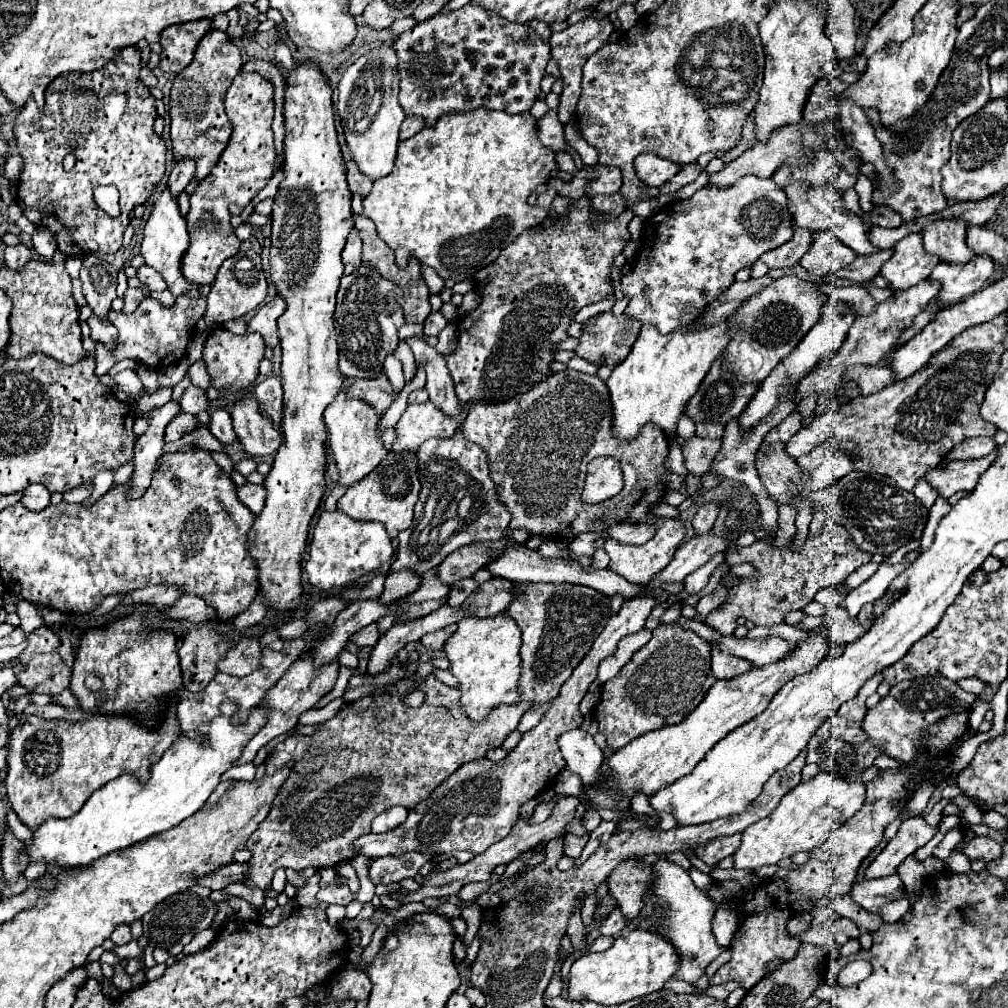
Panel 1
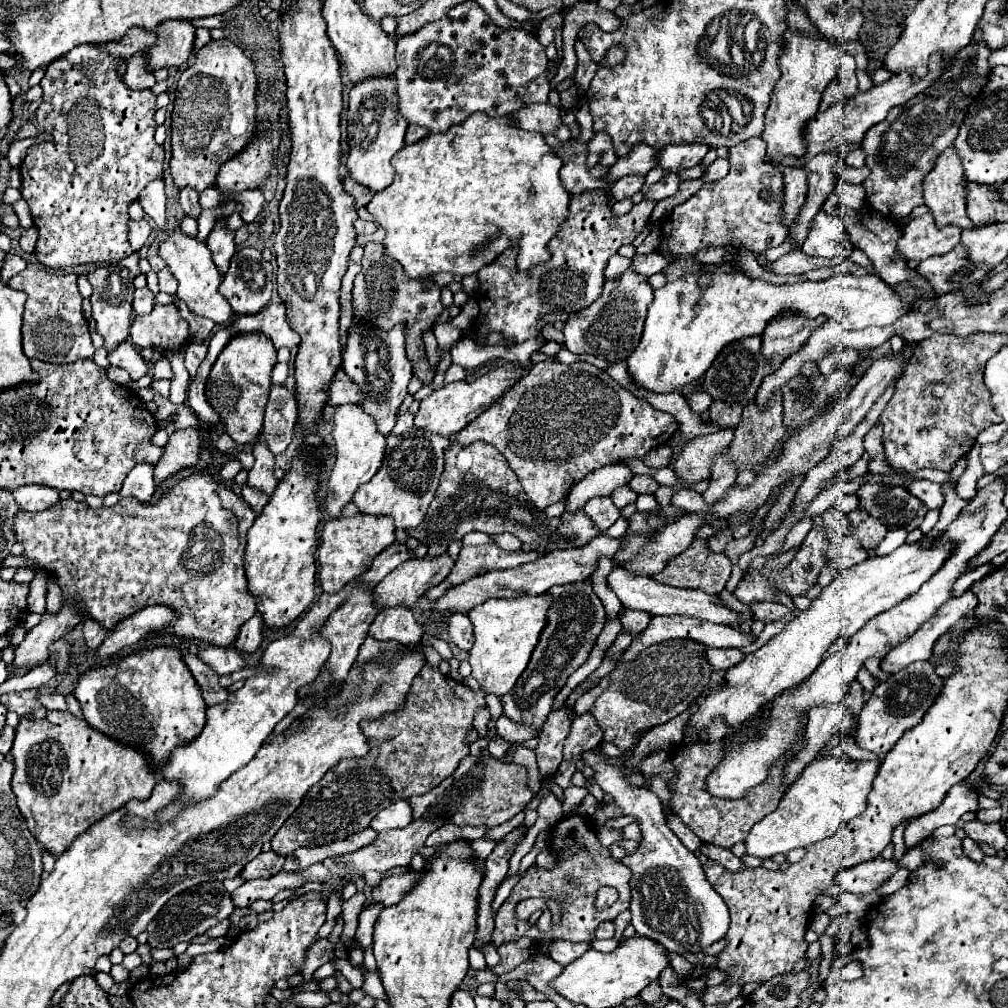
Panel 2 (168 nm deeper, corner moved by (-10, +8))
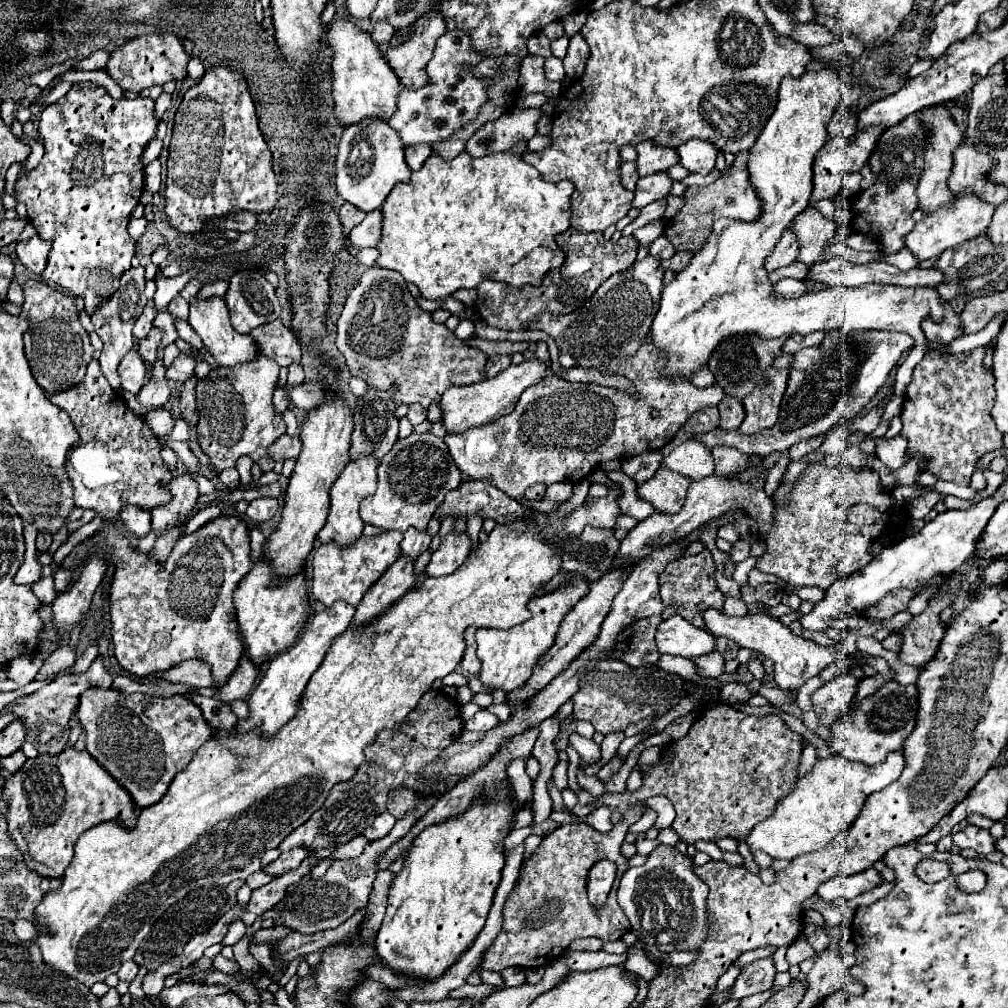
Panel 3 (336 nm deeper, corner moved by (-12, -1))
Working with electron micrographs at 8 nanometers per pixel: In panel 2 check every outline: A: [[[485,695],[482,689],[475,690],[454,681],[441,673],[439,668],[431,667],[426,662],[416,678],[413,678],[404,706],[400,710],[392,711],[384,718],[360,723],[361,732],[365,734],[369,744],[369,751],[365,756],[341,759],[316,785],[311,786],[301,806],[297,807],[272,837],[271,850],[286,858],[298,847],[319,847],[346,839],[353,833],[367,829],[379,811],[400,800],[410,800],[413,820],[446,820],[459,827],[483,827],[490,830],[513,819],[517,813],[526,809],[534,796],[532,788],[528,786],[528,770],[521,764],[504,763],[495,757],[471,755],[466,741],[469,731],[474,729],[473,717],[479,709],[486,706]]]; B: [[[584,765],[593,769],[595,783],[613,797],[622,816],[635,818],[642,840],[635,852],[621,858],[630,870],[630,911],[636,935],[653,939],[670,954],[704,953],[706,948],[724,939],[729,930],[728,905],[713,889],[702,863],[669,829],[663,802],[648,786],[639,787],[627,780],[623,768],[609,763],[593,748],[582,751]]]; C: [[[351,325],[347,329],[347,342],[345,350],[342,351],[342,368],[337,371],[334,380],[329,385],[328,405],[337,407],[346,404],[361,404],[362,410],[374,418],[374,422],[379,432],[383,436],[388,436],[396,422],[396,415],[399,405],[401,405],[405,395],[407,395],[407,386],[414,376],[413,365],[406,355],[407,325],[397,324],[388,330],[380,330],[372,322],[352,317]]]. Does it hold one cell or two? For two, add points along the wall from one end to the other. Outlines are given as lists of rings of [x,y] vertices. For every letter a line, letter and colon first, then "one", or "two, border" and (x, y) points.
A: two, border (470, 754), (467, 754), (452, 773), (434, 787), (410, 799)
B: one
C: two, border (341, 368), (360, 388), (364, 396), (360, 403)

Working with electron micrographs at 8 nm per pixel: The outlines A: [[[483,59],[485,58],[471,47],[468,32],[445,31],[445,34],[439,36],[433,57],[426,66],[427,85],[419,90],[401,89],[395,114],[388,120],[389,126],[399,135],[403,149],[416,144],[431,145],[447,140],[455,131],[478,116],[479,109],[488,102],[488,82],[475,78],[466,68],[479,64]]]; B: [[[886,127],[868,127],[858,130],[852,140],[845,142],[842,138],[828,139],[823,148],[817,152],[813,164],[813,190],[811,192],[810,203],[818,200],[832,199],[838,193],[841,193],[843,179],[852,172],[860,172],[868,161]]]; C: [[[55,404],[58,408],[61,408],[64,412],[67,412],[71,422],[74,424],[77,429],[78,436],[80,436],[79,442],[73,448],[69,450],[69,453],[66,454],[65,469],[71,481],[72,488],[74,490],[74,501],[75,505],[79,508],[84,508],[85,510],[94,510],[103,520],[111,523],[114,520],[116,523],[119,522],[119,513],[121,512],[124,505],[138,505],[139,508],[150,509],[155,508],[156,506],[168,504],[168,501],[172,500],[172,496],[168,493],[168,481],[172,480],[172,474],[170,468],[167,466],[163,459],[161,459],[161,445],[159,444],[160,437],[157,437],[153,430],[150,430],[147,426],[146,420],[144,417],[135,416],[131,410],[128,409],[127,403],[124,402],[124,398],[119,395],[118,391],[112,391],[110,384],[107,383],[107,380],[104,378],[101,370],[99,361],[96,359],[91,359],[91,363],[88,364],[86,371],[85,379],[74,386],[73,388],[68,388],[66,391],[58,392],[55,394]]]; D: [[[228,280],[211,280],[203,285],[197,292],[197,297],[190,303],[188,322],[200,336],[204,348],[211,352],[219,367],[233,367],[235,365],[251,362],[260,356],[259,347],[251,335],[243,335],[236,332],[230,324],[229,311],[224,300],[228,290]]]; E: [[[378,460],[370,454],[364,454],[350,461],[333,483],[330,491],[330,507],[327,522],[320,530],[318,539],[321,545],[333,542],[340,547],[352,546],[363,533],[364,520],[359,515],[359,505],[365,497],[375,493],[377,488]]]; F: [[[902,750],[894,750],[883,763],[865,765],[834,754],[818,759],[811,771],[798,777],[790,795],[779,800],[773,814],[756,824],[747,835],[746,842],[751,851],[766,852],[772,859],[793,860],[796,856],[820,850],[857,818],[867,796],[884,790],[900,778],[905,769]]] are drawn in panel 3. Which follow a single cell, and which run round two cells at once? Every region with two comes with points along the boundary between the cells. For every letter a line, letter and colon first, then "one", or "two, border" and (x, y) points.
A: one
B: one
C: one
D: two, border (197, 297), (208, 299), (212, 296), (217, 296), (223, 298)
E: one
F: one

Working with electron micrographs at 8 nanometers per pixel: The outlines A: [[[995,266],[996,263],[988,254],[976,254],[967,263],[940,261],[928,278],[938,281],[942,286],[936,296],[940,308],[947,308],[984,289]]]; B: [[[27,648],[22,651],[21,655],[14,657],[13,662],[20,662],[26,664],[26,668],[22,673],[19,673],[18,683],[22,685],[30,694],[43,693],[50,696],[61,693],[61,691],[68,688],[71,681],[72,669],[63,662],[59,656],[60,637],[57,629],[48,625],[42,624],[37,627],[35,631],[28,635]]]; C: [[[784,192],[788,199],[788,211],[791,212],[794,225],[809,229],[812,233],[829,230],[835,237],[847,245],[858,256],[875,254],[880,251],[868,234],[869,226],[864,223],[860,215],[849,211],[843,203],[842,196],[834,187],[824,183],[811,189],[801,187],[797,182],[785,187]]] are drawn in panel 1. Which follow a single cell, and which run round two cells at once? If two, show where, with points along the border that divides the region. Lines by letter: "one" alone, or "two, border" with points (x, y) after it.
A: one
B: one
C: one

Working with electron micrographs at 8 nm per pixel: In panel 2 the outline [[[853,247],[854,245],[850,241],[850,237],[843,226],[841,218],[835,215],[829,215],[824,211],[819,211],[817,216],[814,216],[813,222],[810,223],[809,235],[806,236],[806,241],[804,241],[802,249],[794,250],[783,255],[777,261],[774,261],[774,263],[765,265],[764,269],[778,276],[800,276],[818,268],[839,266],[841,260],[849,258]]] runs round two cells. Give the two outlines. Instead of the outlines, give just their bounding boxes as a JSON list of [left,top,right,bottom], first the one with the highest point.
[[801,211,853,261],[764,250,840,276]]

